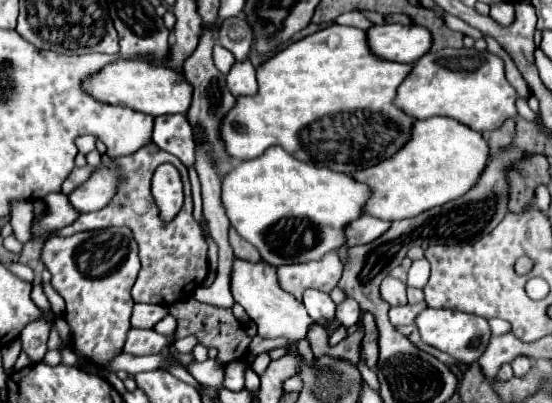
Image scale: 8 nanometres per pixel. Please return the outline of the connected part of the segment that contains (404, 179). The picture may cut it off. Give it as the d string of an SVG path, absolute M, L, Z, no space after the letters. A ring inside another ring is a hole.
M434 116L414 122L410 142L406 142L394 158L386 158L386 162L378 162L378 166L358 170L352 178L370 188L370 198L362 208L364 214L374 214L374 218L394 222L464 196L476 184L486 166L488 154L488 144L480 132L470 130L452 118Z

